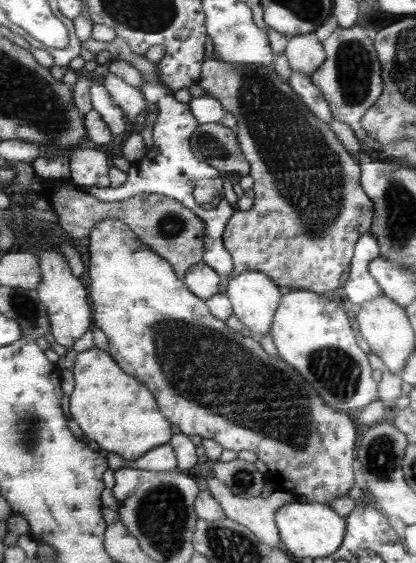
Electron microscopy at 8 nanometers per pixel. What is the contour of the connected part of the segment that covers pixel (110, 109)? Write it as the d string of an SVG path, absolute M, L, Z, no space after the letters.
M91 80L91 86L89 86L89 94L91 94L95 110L103 114L105 122L115 132L115 136L121 136L125 132L125 128L127 128L127 122L125 122L125 112L119 106L119 102L111 98L111 94L107 92L105 86L101 86L101 84L93 82L93 80Z

